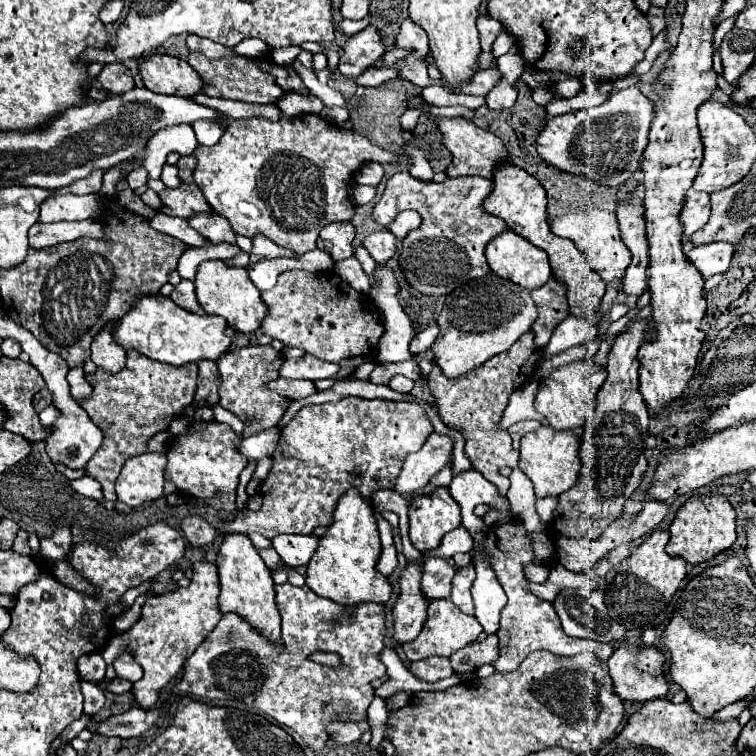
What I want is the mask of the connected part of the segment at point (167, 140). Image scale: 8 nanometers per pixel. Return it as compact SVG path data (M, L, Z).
M180 124L180 126L170 126L156 132L148 140L146 154L142 160L142 166L148 170L150 178L160 178L162 166L166 164L166 156L170 152L178 152L180 156L188 156L196 148L196 136L190 124Z

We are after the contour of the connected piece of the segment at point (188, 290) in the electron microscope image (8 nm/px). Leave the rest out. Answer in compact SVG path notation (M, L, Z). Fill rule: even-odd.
M182 280L174 292L170 294L170 298L184 310L188 312L202 312L198 300L196 300L196 292L194 292L194 284L190 280Z

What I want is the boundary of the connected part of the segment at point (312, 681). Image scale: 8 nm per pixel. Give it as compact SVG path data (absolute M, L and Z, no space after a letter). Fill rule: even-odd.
M292 584L275 585L275 602L281 616L281 639L284 650L280 652L272 642L262 638L248 622L244 622L236 614L226 614L216 628L200 644L200 648L186 660L182 686L186 692L210 700L242 700L250 706L262 708L262 712L276 718L280 724L286 724L294 732L302 736L302 740L314 748L322 750L326 746L328 732L326 724L334 720L352 722L364 720L366 710L374 698L372 680L384 676L386 666L380 660L380 652L384 650L386 636L386 616L382 604L360 604L354 612L346 612L344 606L338 606L332 600L316 596L308 586L296 588ZM316 652L334 652L340 656L340 666L322 666L310 660Z

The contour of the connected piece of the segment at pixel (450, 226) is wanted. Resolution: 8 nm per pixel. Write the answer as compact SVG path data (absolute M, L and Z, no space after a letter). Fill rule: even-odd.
M398 172L388 180L380 202L374 206L374 220L380 226L388 226L402 210L416 210L422 216L422 226L404 238L400 254L400 266L414 290L436 296L450 294L456 286L490 272L484 250L490 240L508 230L504 220L482 208L482 202L490 192L492 182L480 176L450 178L436 184L416 180L408 172Z

